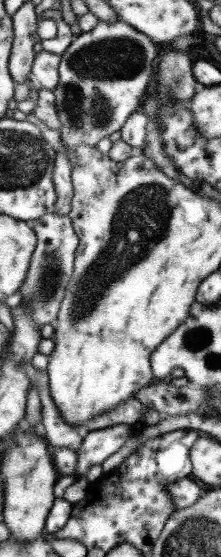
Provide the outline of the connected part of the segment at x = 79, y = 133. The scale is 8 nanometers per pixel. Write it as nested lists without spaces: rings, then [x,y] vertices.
[[[99,20],[92,30],[77,35],[61,56],[58,67],[59,83],[53,90],[61,122],[59,128],[61,142],[72,149],[81,144],[96,146],[102,138],[120,130],[128,117],[143,106],[156,74],[154,60],[158,52],[158,45],[149,36],[120,20],[118,22]]]

